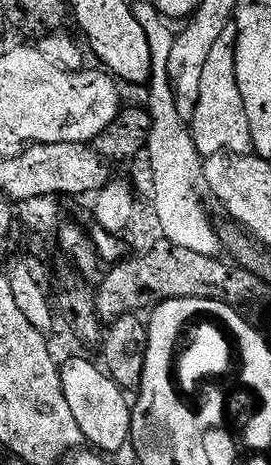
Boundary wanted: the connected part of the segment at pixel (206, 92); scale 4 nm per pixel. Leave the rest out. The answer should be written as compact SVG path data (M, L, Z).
M236 22L227 25L227 31L219 35L219 43L211 51L203 70L203 84L199 90L199 107L191 119L195 147L202 158L220 153L250 155L253 153L251 123L247 123L247 111L243 105L243 95L239 89L239 79L235 69L238 27Z

